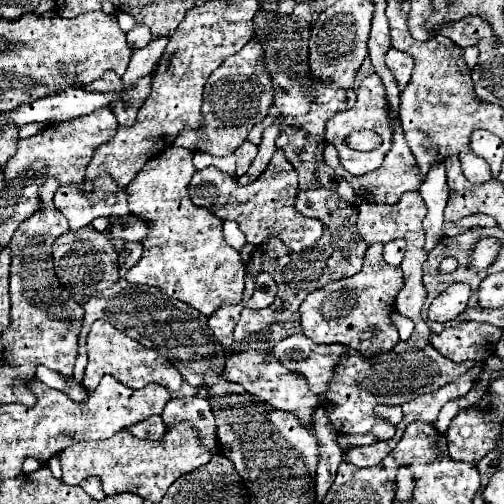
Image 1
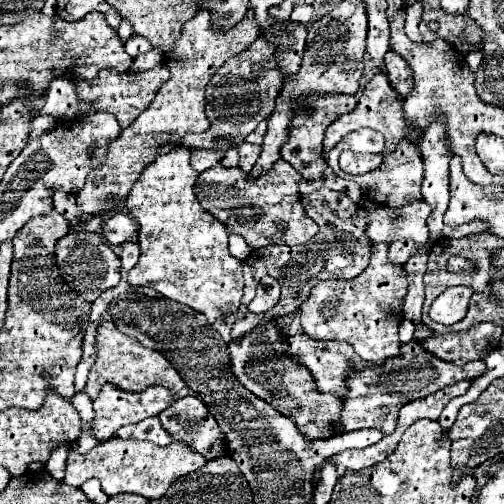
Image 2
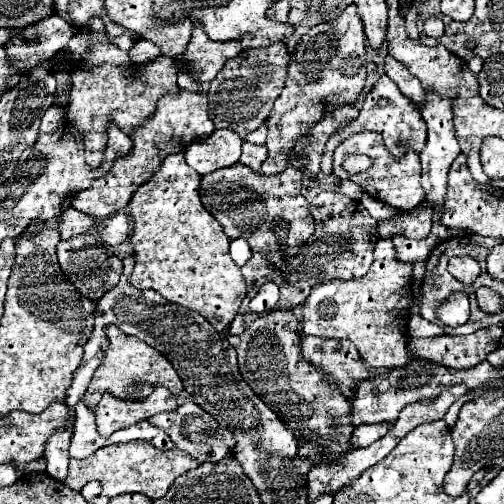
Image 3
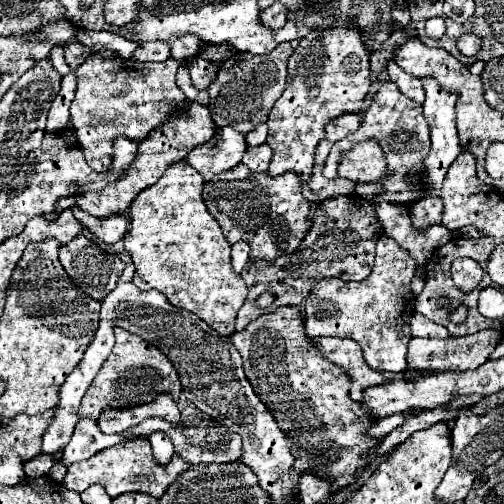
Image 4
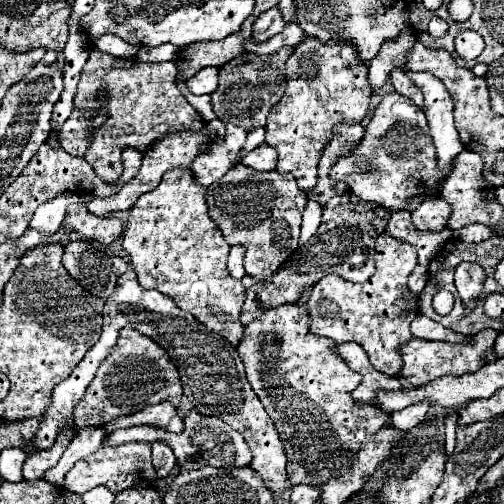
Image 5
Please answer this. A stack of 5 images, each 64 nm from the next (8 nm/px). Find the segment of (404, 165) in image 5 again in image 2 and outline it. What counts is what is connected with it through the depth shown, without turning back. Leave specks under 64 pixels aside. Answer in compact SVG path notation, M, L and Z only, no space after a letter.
M376 74L366 88L360 92L360 102L356 106L354 112L340 116L338 120L334 120L328 130L326 130L326 138L324 138L324 160L328 158L328 152L350 132L360 130L360 128L372 128L384 134L386 138L386 152L394 152L396 144L400 144L400 140L408 138L408 132L414 132L416 128L412 128L412 124L408 124L408 120L404 120L404 112L402 112L402 96L390 86L390 80L384 74Z

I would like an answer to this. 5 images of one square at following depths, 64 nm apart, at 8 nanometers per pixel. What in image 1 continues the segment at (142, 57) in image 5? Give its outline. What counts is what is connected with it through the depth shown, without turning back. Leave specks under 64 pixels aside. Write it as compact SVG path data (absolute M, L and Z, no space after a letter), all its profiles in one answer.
M136 26L132 32L128 32L126 40L128 40L128 46L130 46L132 50L138 50L138 48L148 46L150 40L152 40L152 36L150 36L148 28L144 28L144 26Z

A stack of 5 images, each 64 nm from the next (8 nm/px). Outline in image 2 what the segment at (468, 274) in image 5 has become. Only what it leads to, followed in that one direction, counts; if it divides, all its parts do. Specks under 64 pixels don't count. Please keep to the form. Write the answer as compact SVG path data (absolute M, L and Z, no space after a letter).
M452 256L452 258L448 260L448 266L446 266L446 268L452 273L471 272L475 268L475 265L472 262L468 262L468 260L462 256Z

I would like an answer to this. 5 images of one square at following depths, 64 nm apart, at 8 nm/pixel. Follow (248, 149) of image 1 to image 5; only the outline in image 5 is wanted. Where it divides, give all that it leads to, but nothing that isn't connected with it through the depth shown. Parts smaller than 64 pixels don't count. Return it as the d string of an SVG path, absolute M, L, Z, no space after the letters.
M260 144L258 148L254 148L252 152L248 152L242 162L254 170L274 170L276 168L276 150L270 144Z

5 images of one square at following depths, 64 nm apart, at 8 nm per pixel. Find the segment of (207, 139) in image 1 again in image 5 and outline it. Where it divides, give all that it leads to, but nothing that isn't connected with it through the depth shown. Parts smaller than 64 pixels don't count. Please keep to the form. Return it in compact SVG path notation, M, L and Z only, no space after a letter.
M284 46L284 48L280 48L280 50L276 50L274 54L268 54L268 56L258 56L258 54L252 54L252 52L244 52L238 58L224 64L220 68L220 86L212 94L212 108L214 108L216 116L224 124L228 124L228 122L230 124L240 124L248 130L264 126L266 116L270 114L272 106L284 94L284 88L286 88L284 64L286 64L286 60L292 52L294 50L290 46Z

